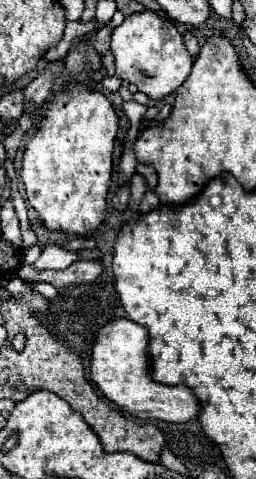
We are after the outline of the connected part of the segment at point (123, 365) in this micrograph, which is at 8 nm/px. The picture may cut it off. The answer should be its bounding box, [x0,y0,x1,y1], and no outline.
[90,319,200,423]

